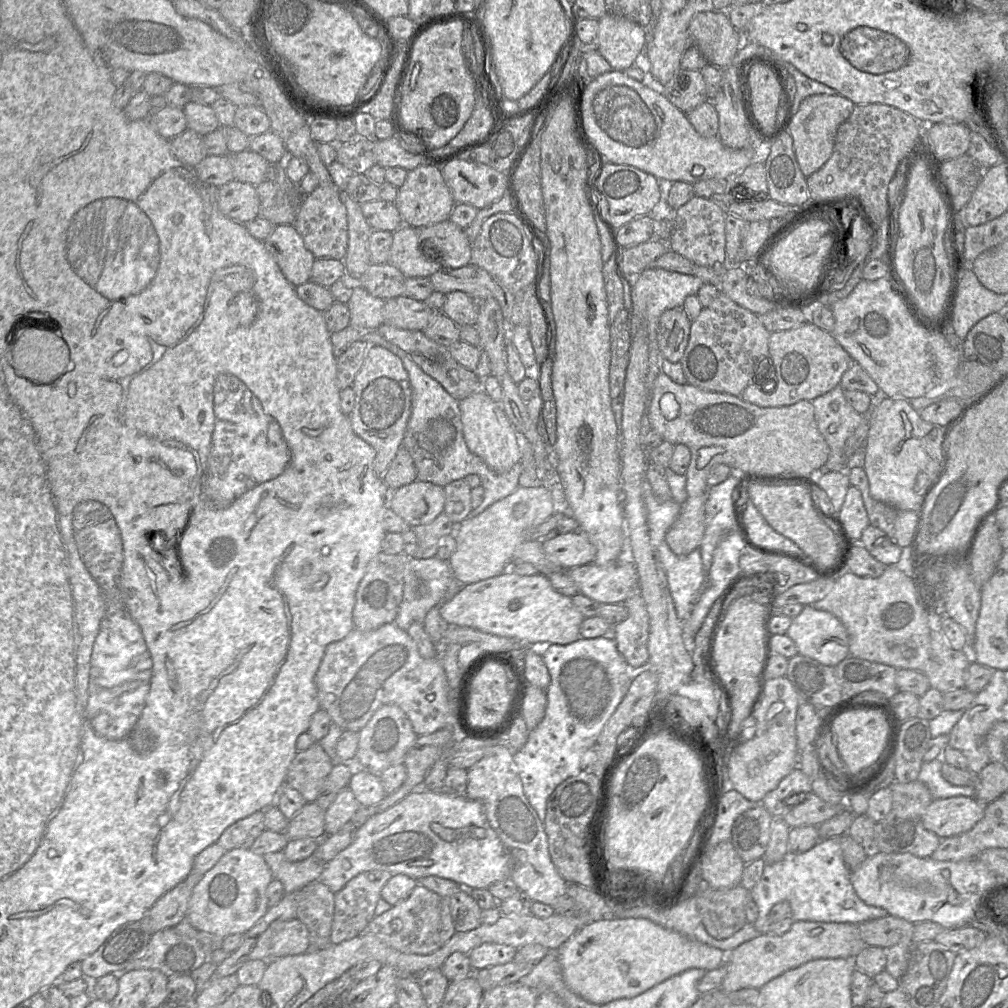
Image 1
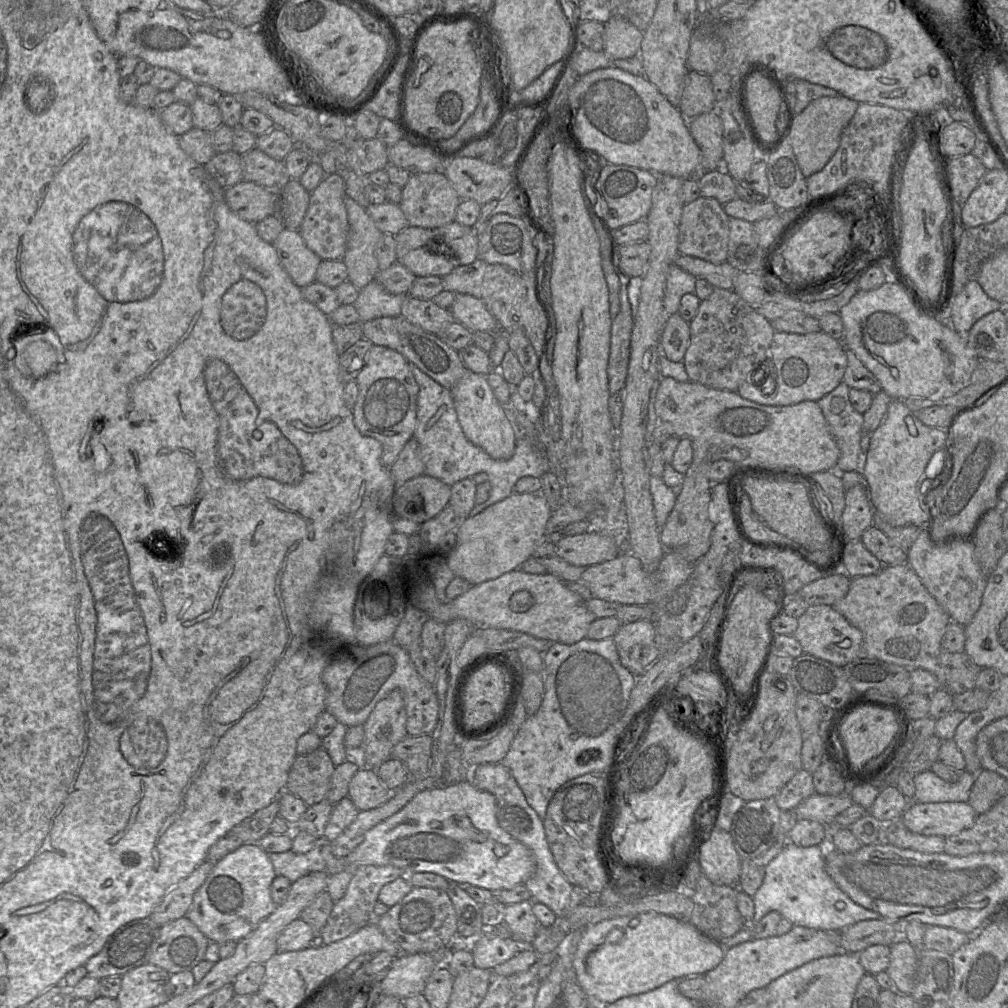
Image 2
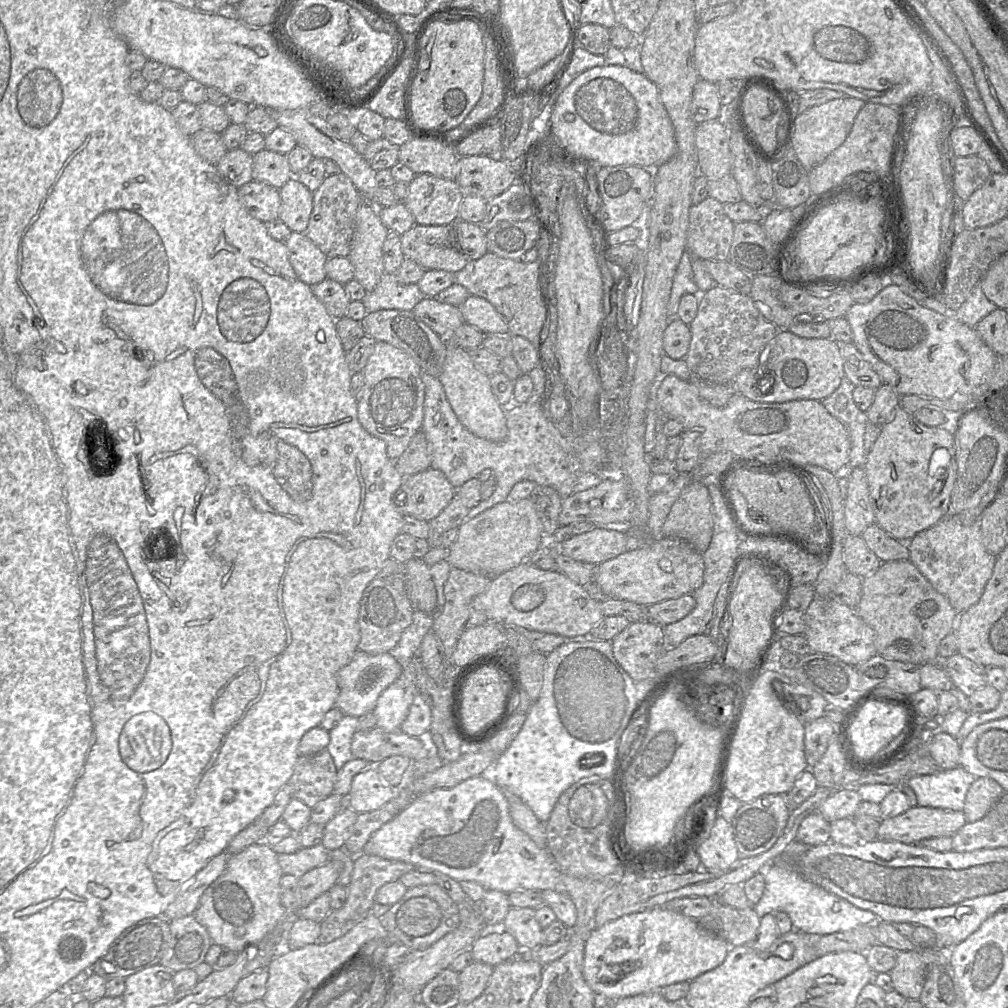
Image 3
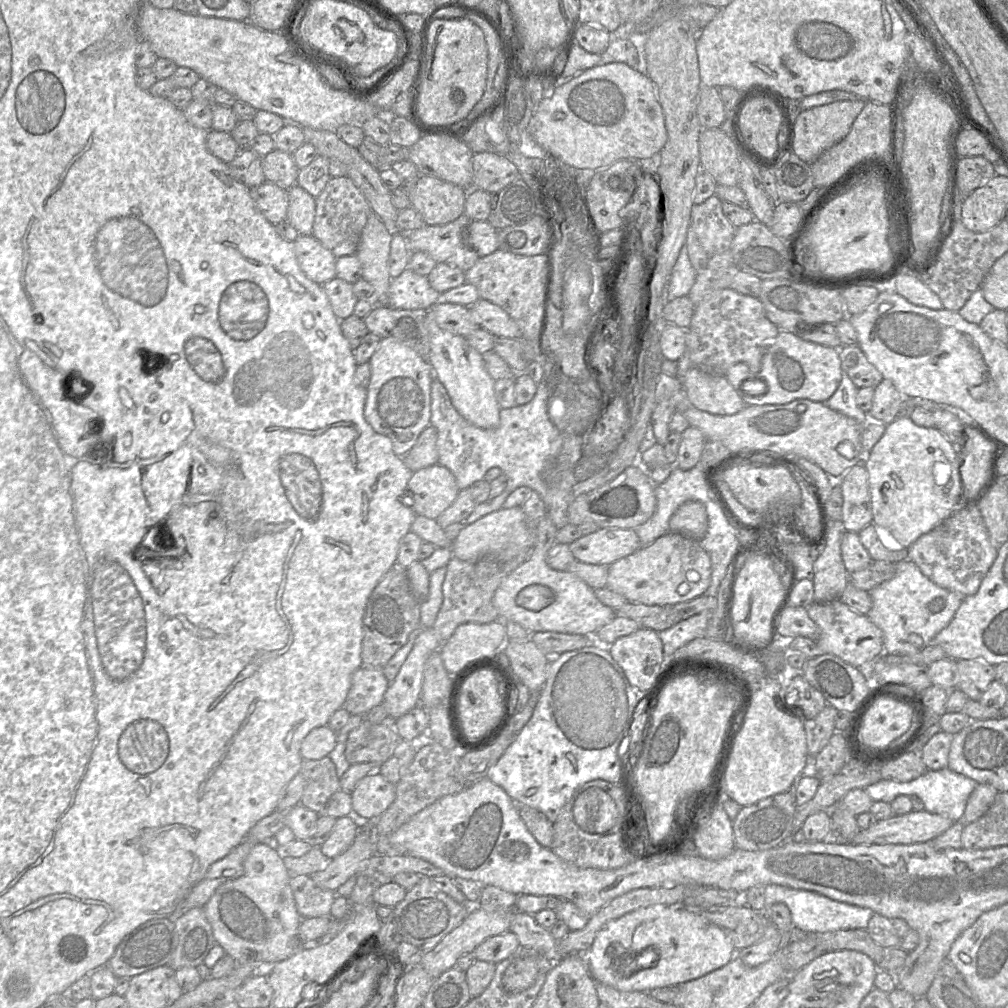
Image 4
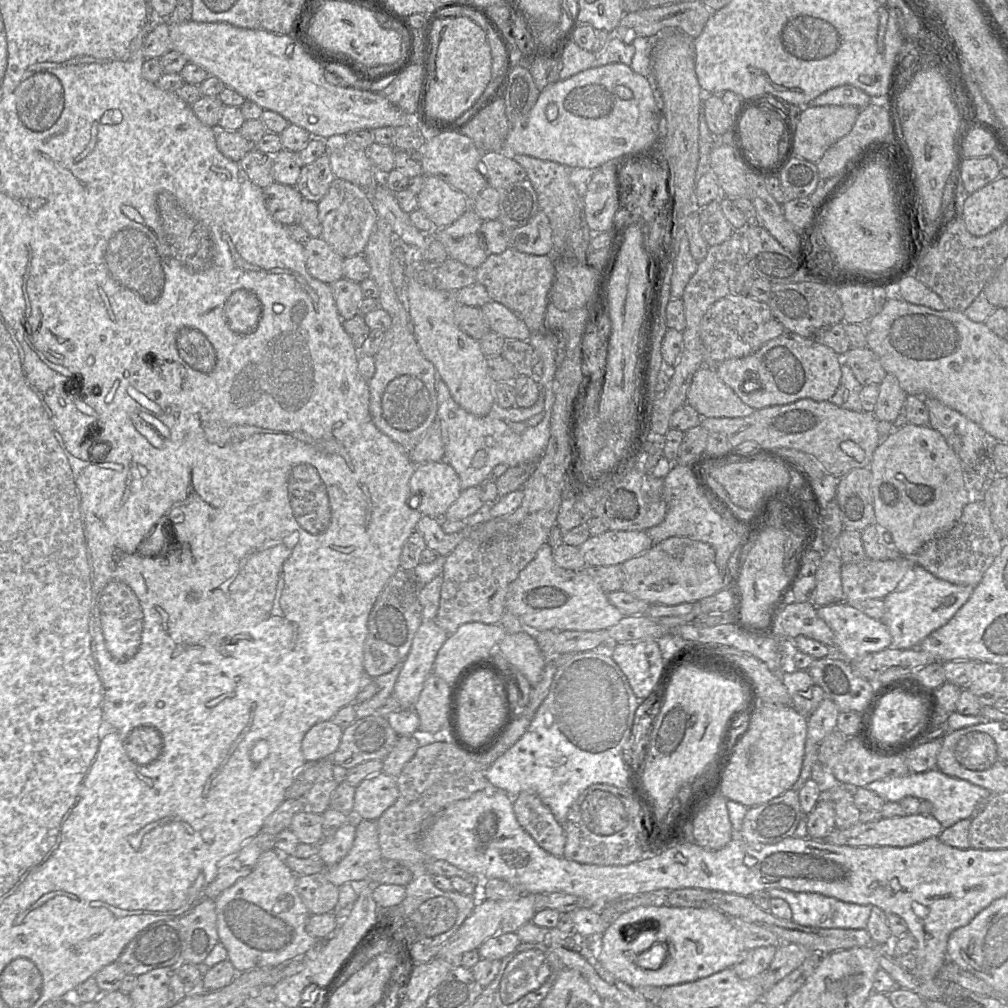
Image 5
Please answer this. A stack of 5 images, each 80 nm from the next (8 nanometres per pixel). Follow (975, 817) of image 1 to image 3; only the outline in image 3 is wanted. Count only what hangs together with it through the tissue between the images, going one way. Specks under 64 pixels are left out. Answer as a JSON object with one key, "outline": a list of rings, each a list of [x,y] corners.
{"outline":[[[914,806],[898,816],[880,820],[877,839],[916,844],[924,839],[953,836],[966,823],[967,821],[963,811]]]}

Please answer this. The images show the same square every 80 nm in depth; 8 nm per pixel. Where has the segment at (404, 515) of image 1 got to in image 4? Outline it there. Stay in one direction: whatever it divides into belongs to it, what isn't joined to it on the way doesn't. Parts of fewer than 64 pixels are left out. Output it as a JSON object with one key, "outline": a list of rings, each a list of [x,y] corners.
{"outline":[[[437,463],[412,473],[407,484],[407,492],[400,497],[400,502],[412,508],[416,515],[436,519],[452,505],[458,493],[459,488],[453,473]]]}

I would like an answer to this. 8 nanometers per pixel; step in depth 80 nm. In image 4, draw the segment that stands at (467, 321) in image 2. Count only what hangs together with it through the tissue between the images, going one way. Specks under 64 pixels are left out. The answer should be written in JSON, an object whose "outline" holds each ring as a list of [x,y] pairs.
{"outline":[[[479,299],[468,307],[478,327],[493,336],[522,339],[518,325],[501,307],[485,299]]]}

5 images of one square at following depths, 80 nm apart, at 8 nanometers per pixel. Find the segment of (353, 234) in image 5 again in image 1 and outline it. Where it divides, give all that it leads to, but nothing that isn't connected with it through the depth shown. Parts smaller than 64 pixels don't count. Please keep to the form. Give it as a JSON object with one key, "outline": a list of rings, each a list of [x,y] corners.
{"outline":[[[335,184],[319,185],[312,193],[305,195],[293,226],[301,236],[306,249],[316,259],[344,260],[348,246],[347,210],[340,200],[340,190]]]}

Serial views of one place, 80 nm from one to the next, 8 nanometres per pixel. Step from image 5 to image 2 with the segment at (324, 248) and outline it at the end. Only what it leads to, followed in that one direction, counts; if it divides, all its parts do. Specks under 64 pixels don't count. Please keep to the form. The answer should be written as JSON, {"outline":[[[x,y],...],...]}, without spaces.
{"outline":[[[284,228],[272,242],[280,263],[296,286],[313,283],[322,259],[310,250],[298,230]]]}

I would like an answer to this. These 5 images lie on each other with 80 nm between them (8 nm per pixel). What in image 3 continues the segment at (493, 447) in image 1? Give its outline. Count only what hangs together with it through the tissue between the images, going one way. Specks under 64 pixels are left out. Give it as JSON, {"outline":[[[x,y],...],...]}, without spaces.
{"outline":[[[447,343],[446,358],[438,379],[452,410],[468,431],[492,442],[502,442],[506,438],[505,415],[492,392],[490,377],[475,367],[465,349]]]}

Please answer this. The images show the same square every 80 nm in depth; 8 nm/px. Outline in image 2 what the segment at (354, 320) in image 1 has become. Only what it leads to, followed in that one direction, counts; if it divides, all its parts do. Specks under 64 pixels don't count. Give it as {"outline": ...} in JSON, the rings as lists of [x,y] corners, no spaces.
{"outline":[[[377,280],[371,281],[359,290],[358,298],[353,303],[359,315],[359,323],[400,315],[407,296],[409,294],[391,294]]]}

